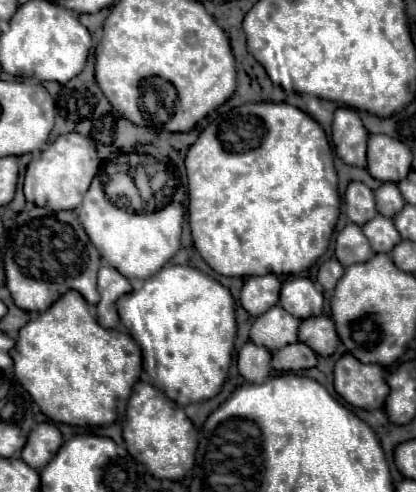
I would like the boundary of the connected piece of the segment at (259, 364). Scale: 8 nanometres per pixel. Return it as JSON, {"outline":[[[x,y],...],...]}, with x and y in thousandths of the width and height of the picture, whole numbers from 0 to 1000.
{"outline":[[[596,693],[572,713],[572,754],[601,778],[635,778],[649,762],[649,713]]]}

